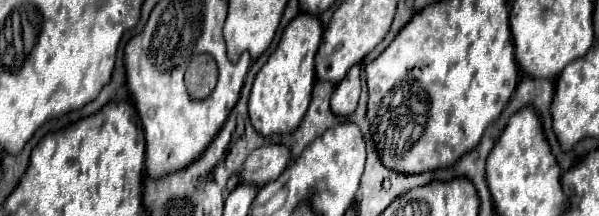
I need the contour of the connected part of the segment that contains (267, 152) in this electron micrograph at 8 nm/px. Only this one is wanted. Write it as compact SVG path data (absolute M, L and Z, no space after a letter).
M284 145L258 147L246 157L246 163L242 163L240 181L262 187L278 179L278 175L286 169L288 159L290 159L290 151Z

